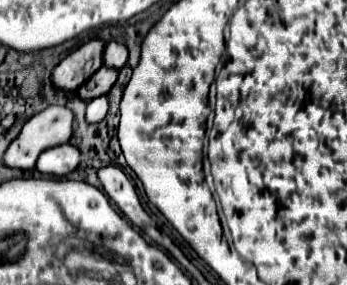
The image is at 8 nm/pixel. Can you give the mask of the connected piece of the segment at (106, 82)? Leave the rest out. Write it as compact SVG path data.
M101 67L87 83L83 83L79 87L79 97L83 99L93 99L93 97L99 97L99 95L105 95L109 93L109 89L115 85L117 81L117 75L119 75L119 69L111 69L111 67Z

